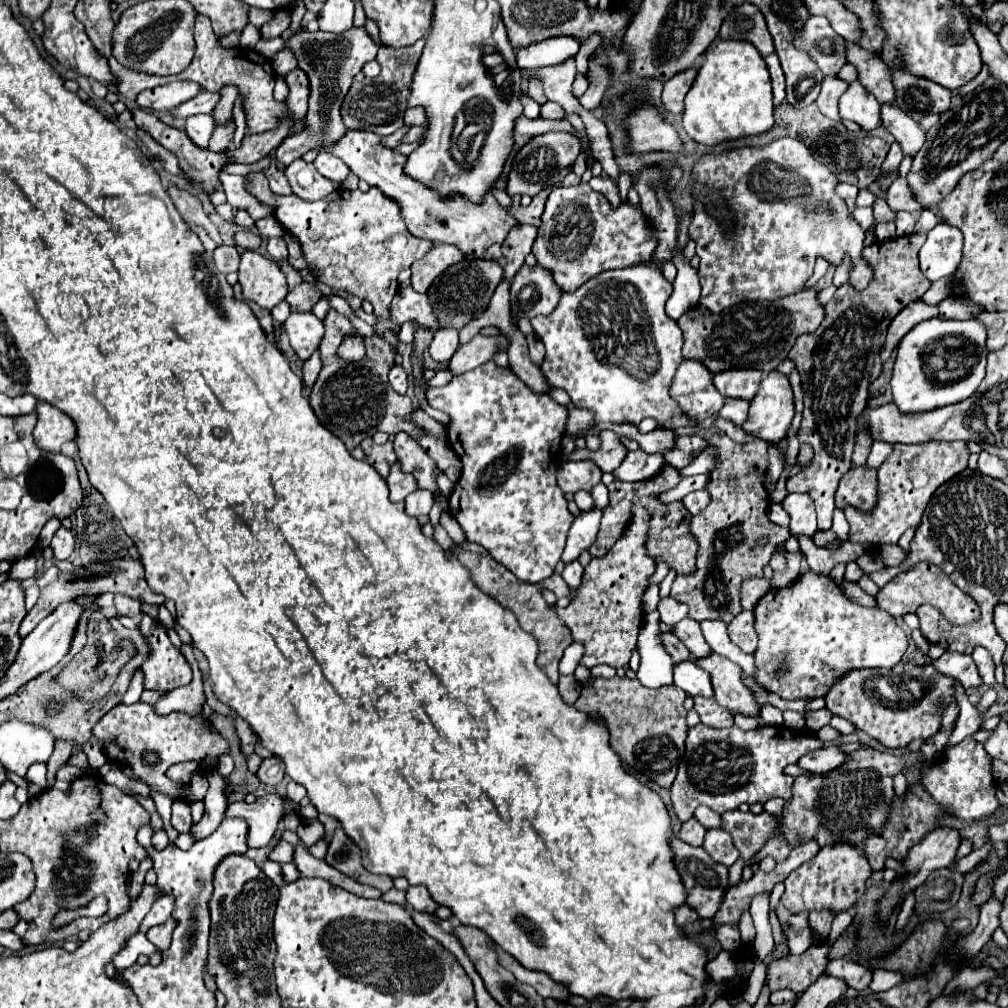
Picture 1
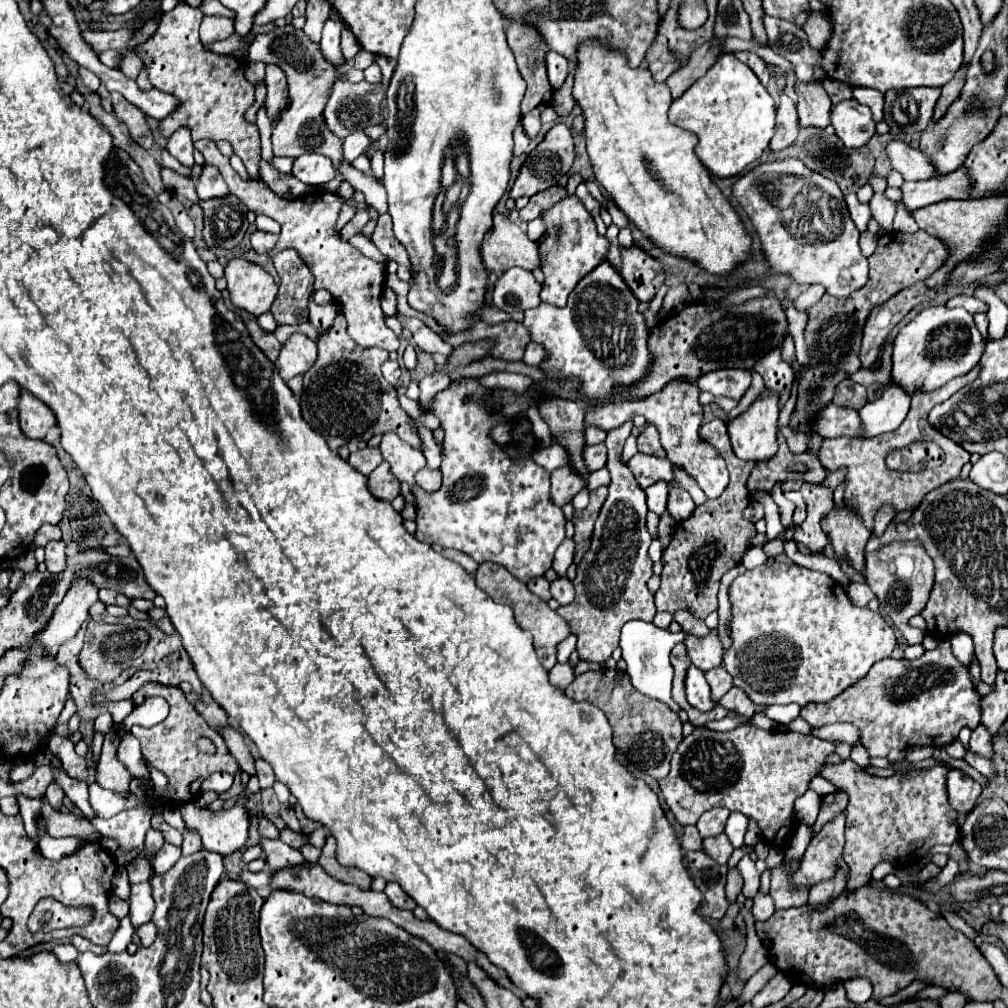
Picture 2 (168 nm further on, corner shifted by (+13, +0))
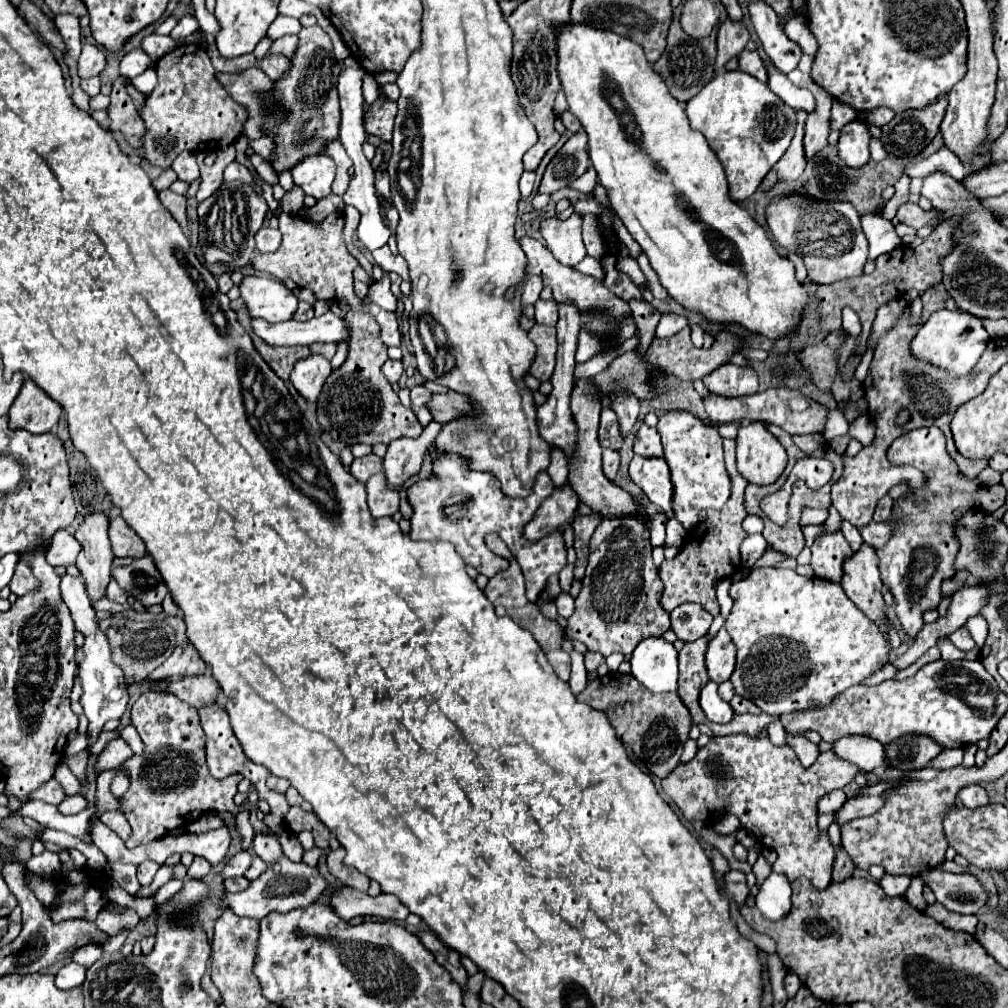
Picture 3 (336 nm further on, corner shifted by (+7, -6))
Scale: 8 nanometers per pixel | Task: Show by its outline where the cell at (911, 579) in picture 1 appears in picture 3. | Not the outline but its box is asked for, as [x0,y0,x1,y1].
[876,426,982,638]

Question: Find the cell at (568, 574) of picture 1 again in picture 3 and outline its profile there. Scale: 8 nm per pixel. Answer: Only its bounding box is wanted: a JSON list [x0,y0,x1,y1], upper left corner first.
[556,594,574,618]

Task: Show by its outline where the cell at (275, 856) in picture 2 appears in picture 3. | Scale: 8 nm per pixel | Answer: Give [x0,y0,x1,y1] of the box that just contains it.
[252,832,282,862]

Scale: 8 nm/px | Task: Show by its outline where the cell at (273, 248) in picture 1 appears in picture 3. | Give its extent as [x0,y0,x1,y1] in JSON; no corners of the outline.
[254,228,282,252]

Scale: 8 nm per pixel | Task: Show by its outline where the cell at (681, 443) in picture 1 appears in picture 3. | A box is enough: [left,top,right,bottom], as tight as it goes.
[634,424,664,458]

